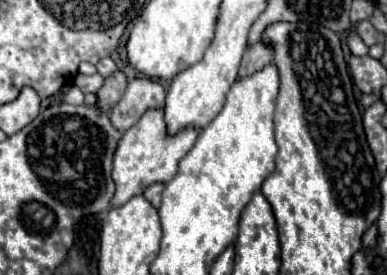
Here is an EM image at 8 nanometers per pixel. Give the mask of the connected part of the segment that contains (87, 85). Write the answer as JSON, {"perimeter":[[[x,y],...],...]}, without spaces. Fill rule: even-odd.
{"perimeter":[[[79,73],[73,83],[79,85],[83,89],[83,93],[97,93],[101,83],[103,83],[103,77],[99,73],[95,73],[95,75],[81,75]]]}

